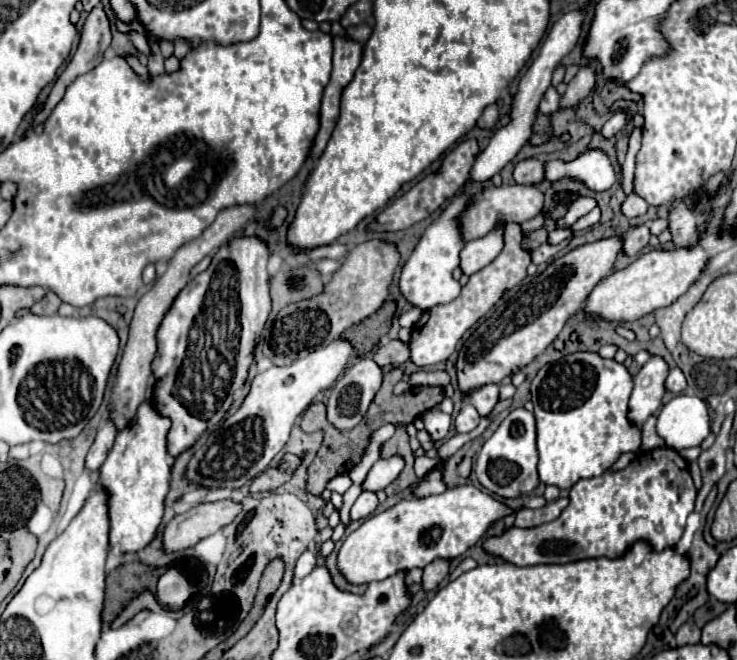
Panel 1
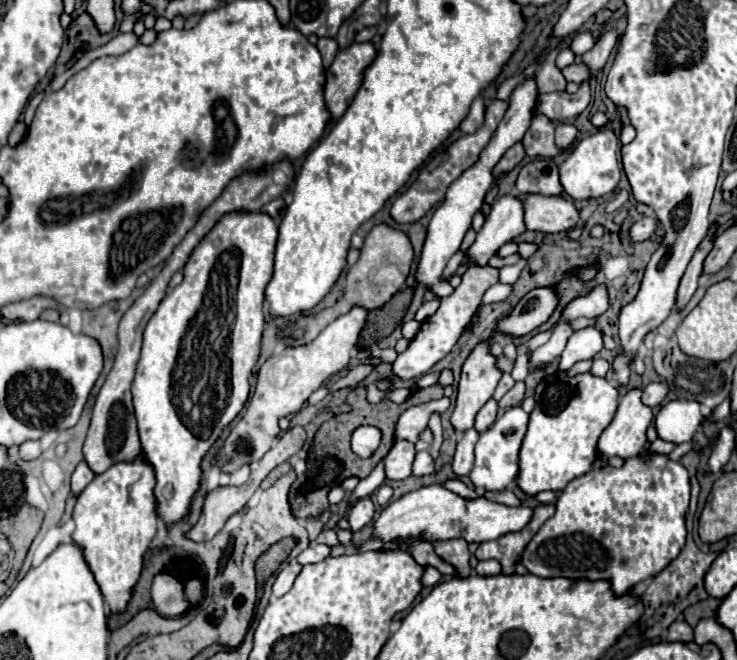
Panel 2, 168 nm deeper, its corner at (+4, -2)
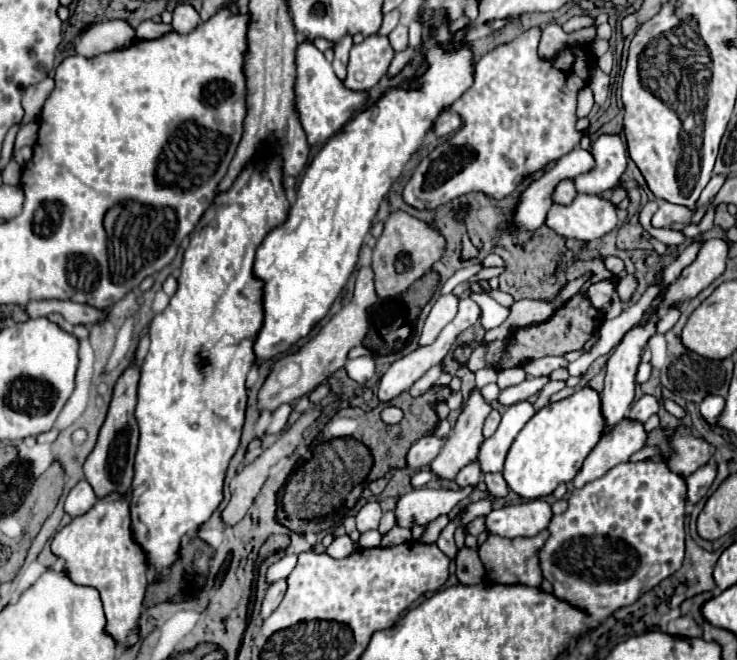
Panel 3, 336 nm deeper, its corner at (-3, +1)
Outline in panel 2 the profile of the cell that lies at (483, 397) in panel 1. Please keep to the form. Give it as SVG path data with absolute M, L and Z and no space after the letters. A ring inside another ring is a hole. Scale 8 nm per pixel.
M490 398L490 400L478 410L478 414L476 414L476 422L474 422L474 428L476 428L478 432L488 430L488 428L494 424L494 420L496 420L496 412L498 412L498 402L496 402L494 398Z

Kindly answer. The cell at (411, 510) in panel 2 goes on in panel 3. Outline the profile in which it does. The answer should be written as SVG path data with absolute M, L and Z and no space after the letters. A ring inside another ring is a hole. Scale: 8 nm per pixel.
M543 499L493 509L487 517L487 531L499 537L531 537L547 529L553 513Z

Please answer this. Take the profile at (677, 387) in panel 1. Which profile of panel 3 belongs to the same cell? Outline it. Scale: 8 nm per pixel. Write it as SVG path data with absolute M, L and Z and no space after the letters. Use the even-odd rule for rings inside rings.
M643 395L627 413L629 421L637 421L637 423L645 423L653 413L657 413L659 409L659 401L653 395Z

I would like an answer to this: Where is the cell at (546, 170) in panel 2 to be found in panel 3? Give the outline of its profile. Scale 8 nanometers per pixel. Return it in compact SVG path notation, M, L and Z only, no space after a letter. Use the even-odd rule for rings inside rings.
M567 179L567 181L561 181L561 183L557 185L553 199L555 199L555 203L559 203L559 205L569 205L569 203L573 203L575 195L577 195L575 185L573 185L573 181Z

